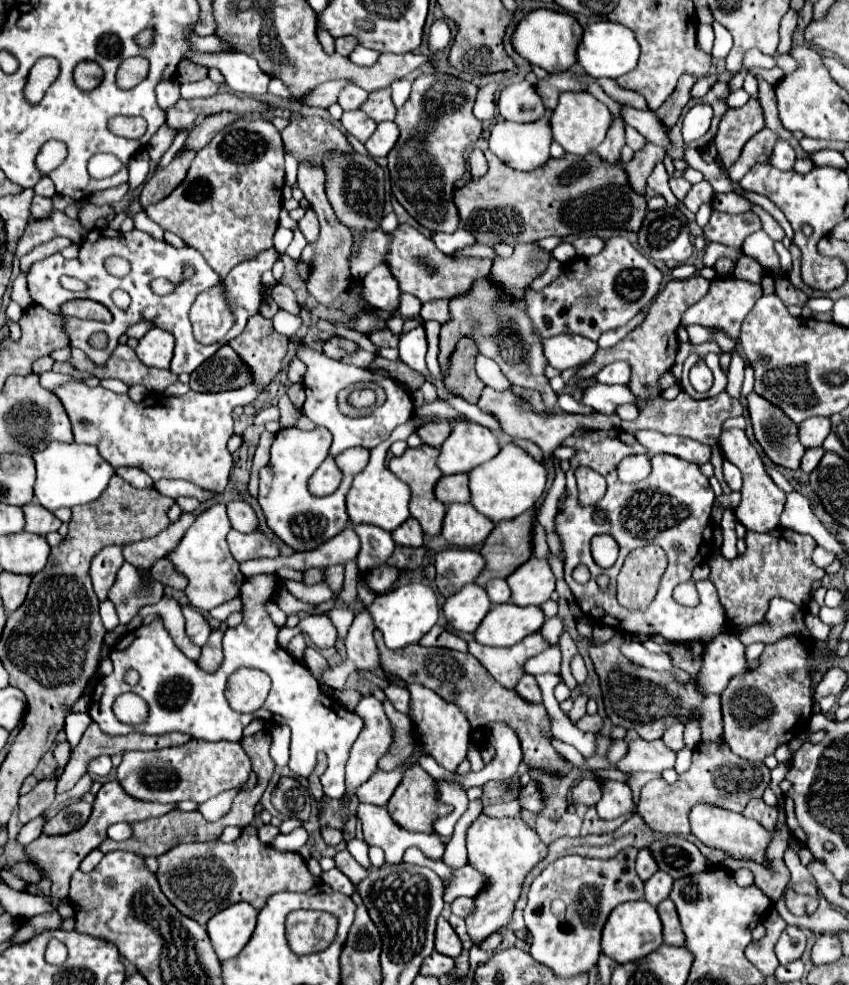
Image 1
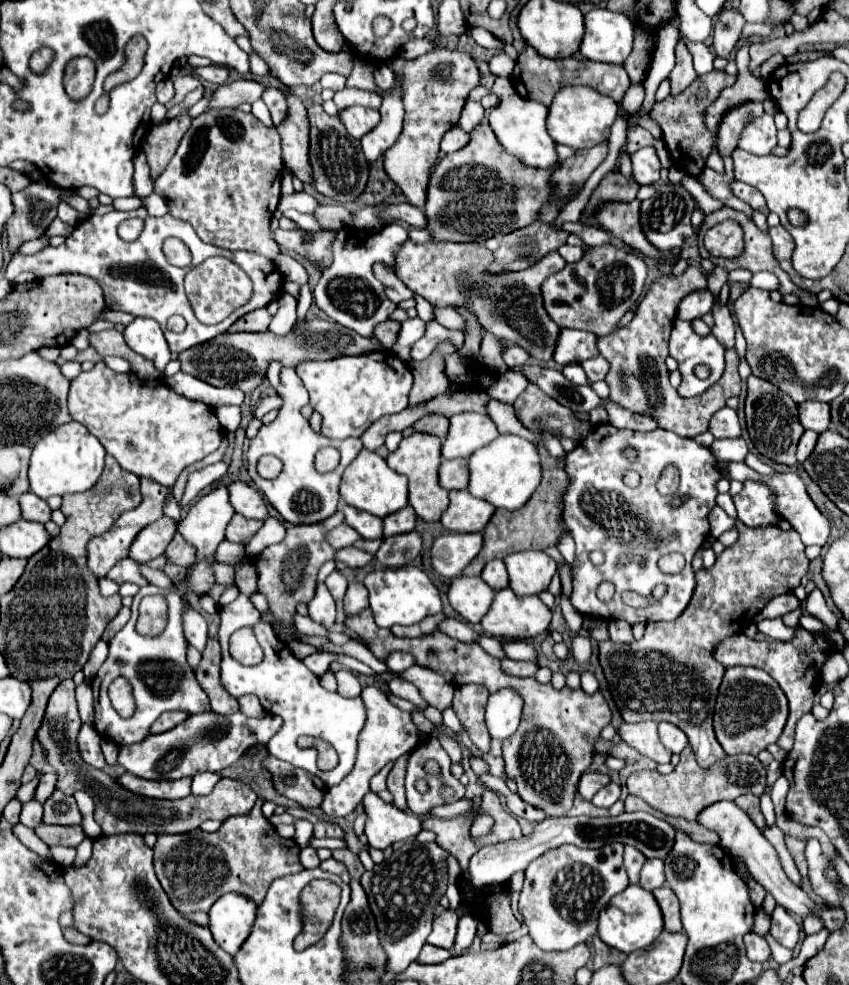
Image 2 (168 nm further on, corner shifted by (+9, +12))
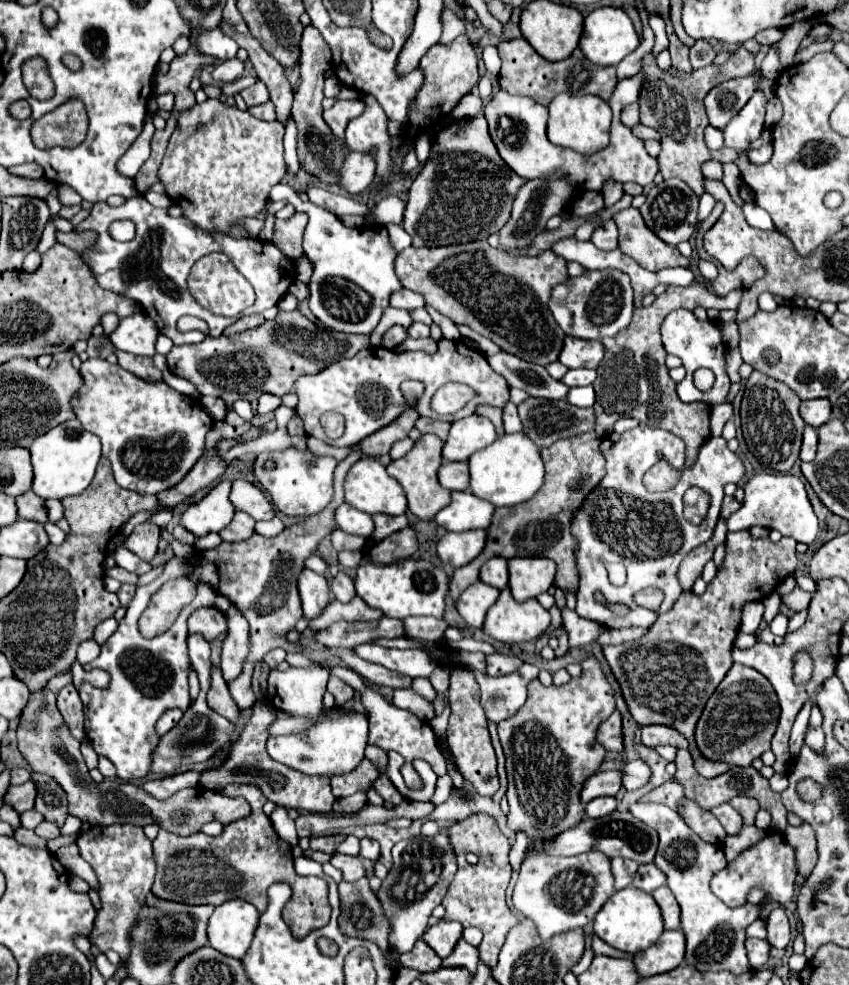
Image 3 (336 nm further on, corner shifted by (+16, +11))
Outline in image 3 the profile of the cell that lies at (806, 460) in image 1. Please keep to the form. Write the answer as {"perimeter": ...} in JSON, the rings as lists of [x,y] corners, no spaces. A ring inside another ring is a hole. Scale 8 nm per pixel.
{"perimeter":[[[806,426],[806,430],[804,430],[804,440],[802,440],[802,452],[800,452],[800,460],[804,460],[804,462],[814,460],[816,450],[818,450],[818,432],[816,432],[816,428]]]}

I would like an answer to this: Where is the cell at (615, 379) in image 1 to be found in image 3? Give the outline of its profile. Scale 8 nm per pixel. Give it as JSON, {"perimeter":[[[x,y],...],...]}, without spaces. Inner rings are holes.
{"perimeter":[[[584,368],[568,370],[568,374],[564,374],[564,378],[562,378],[562,382],[570,388],[572,386],[588,386],[594,380],[596,380],[596,370],[584,370]]]}

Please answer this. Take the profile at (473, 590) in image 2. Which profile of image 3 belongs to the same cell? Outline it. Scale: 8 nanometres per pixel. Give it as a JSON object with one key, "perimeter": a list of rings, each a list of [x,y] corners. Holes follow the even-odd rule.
{"perimeter":[[[478,580],[476,584],[468,586],[468,590],[464,590],[464,594],[460,596],[460,602],[456,604],[456,610],[468,622],[468,626],[482,628],[486,610],[496,602],[498,596],[500,596],[498,588],[488,586]]]}

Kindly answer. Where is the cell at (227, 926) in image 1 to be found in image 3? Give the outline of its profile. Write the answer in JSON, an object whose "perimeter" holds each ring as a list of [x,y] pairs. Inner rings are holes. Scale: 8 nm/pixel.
{"perimeter":[[[244,900],[220,904],[208,922],[210,946],[220,954],[242,958],[252,944],[258,918],[258,910]]]}

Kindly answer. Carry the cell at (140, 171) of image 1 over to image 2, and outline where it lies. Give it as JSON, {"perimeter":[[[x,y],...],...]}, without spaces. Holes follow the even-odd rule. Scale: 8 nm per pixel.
{"perimeter":[[[155,193],[145,199],[143,206],[146,207],[149,215],[154,217],[161,217],[168,213],[167,203],[162,197]]]}

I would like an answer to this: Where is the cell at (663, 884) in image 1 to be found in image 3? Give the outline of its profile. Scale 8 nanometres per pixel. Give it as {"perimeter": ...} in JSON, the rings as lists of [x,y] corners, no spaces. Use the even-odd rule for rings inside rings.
{"perimeter":[[[644,864],[638,868],[638,874],[632,882],[632,886],[644,890],[644,892],[654,892],[656,888],[660,888],[662,884],[666,884],[666,876],[654,866],[654,864]]]}

